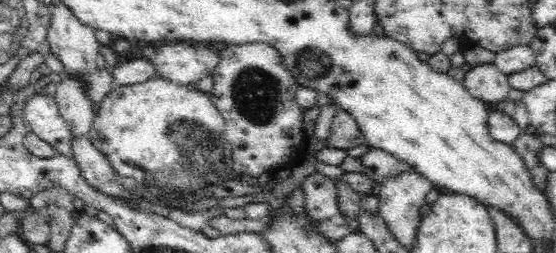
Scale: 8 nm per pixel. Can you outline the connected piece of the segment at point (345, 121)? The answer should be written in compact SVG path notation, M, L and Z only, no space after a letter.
M338 108L332 119L330 135L327 139L328 145L335 149L347 150L366 144L365 136L357 127L357 122L349 116L349 112L341 108Z

